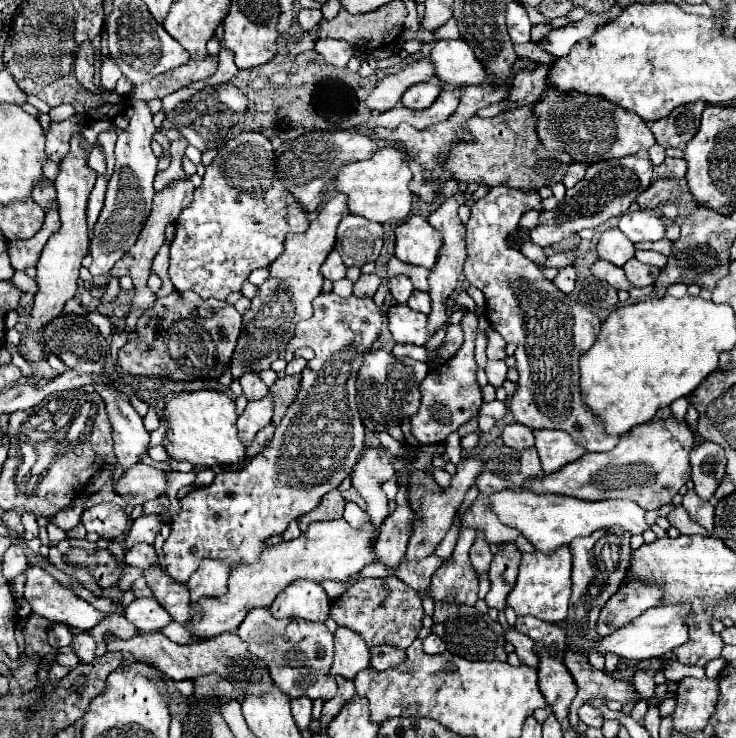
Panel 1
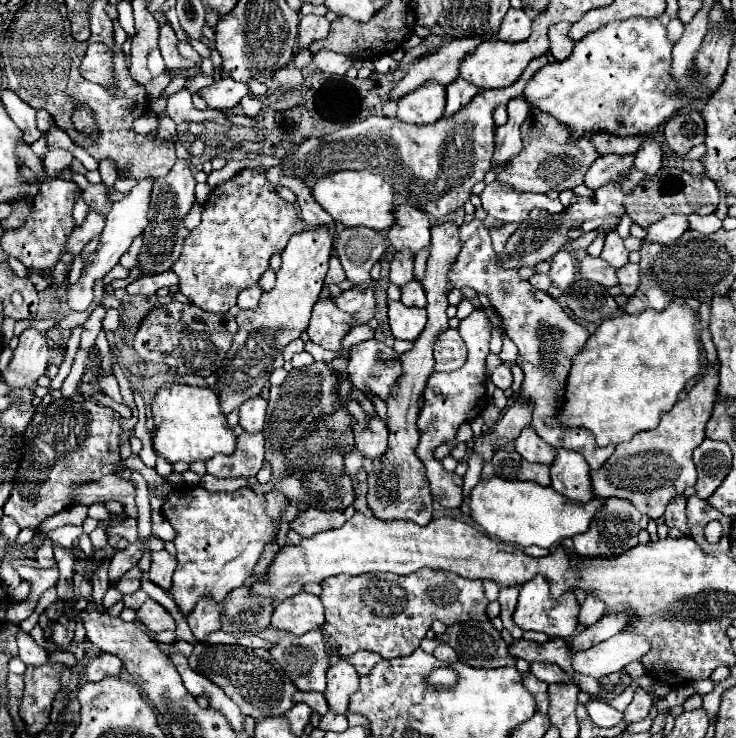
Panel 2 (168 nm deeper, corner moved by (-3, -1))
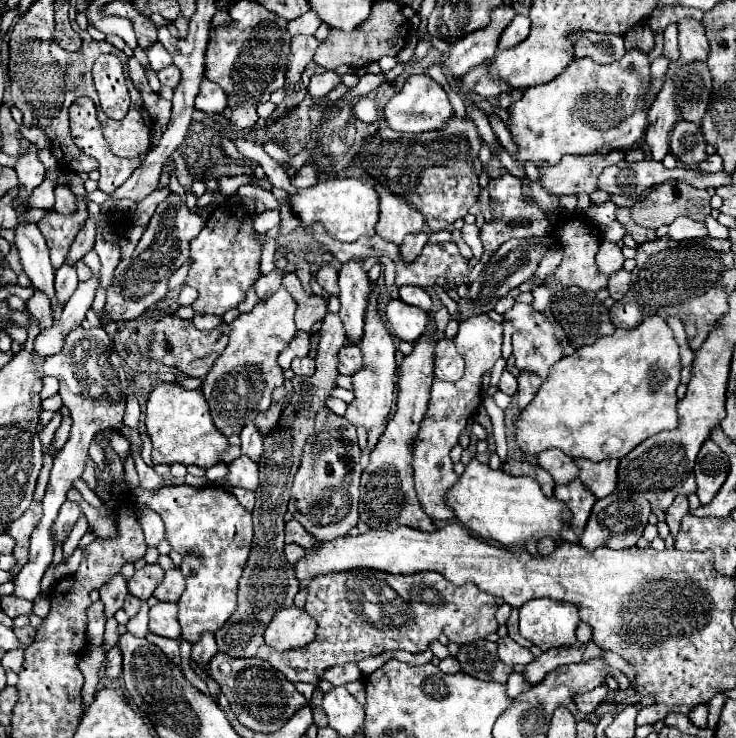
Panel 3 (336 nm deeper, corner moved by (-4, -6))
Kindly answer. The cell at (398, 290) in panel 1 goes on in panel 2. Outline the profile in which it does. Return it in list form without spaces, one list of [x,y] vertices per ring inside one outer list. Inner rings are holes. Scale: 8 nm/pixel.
[[[396,252],[392,264],[390,264],[390,282],[402,288],[404,284],[414,280],[414,256],[412,252]]]

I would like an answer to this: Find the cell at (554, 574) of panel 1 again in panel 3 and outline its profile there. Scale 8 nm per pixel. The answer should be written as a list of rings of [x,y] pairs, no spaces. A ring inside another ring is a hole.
[[[533,599],[519,609],[521,637],[535,643],[541,651],[553,647],[573,647],[579,625],[577,607],[565,601]]]

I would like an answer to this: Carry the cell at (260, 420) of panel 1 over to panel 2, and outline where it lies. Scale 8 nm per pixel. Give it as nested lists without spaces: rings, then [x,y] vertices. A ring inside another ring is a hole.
[[[242,432],[238,436],[236,452],[230,456],[214,456],[206,462],[206,472],[216,478],[238,478],[256,476],[264,462],[264,434]]]

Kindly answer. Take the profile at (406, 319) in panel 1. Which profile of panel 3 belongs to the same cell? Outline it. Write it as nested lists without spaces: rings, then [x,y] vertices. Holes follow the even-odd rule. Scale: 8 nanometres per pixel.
[[[395,299],[387,305],[387,319],[395,335],[409,343],[415,343],[421,335],[427,333],[429,327],[429,313],[411,307],[401,299]]]

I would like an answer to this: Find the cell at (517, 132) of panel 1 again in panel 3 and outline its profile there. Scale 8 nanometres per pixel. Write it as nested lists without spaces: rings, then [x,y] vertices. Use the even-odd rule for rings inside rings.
[[[611,151],[609,155],[565,155],[559,165],[539,167],[543,173],[543,187],[555,195],[579,195],[599,189],[599,175],[605,167],[623,161],[623,151]]]

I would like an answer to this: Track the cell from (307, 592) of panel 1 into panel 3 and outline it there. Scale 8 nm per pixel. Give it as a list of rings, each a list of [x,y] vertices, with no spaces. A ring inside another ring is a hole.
[[[293,605],[273,617],[273,623],[269,623],[269,627],[265,629],[263,639],[265,645],[273,647],[275,651],[301,649],[309,645],[309,641],[313,641],[315,627],[317,623],[313,621],[313,617]]]

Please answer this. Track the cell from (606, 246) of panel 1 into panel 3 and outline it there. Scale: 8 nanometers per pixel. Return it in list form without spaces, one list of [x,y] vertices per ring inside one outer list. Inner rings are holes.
[[[603,241],[599,251],[597,251],[597,257],[595,257],[595,265],[601,273],[605,275],[611,275],[615,271],[619,271],[623,267],[623,255],[621,255],[621,249],[611,243],[611,241]]]

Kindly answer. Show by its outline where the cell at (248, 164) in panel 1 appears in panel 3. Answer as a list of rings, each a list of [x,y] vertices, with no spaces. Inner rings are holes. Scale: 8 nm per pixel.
[[[223,201],[207,219],[205,229],[191,241],[191,259],[193,265],[189,269],[187,275],[187,285],[195,287],[199,291],[199,299],[195,301],[195,313],[199,315],[223,315],[229,309],[235,309],[239,303],[245,301],[247,291],[255,285],[255,281],[259,279],[261,271],[259,271],[259,259],[261,259],[261,245],[253,239],[255,231],[253,231],[253,219],[243,211],[243,207],[235,201]]]

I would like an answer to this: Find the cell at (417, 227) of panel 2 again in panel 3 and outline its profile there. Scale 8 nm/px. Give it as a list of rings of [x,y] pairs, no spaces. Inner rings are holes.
[[[377,181],[375,189],[379,195],[379,221],[375,225],[377,235],[393,241],[395,245],[401,245],[407,233],[423,231],[425,219],[417,209],[413,209],[407,201],[401,201],[401,197],[393,195],[385,185]]]

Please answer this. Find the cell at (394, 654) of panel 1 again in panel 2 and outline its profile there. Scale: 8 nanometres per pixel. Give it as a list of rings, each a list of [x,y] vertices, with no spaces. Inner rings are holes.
[[[360,650],[360,652],[352,654],[352,660],[354,660],[354,664],[356,664],[358,674],[368,674],[368,672],[378,664],[378,660],[384,660],[384,658],[382,658],[382,656],[376,656],[374,652]]]

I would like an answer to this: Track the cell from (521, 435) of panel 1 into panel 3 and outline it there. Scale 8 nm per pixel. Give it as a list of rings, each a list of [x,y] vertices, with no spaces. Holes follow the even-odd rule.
[[[547,449],[537,455],[537,465],[549,471],[557,485],[565,485],[579,477],[579,469],[571,457],[567,457],[559,449]]]

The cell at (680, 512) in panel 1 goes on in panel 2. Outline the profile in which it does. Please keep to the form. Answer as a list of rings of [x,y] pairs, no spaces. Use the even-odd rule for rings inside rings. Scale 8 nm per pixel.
[[[676,496],[670,506],[664,512],[666,518],[666,526],[674,526],[678,528],[682,534],[688,534],[688,520],[686,520],[686,498],[684,496]]]

